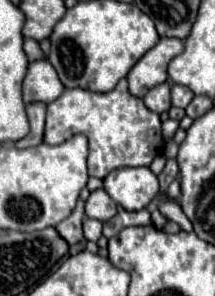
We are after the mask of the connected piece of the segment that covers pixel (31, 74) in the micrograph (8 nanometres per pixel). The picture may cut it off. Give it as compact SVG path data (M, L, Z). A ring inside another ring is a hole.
M39 59L29 63L27 75L23 81L23 101L25 103L51 103L63 93L63 85L47 59Z

